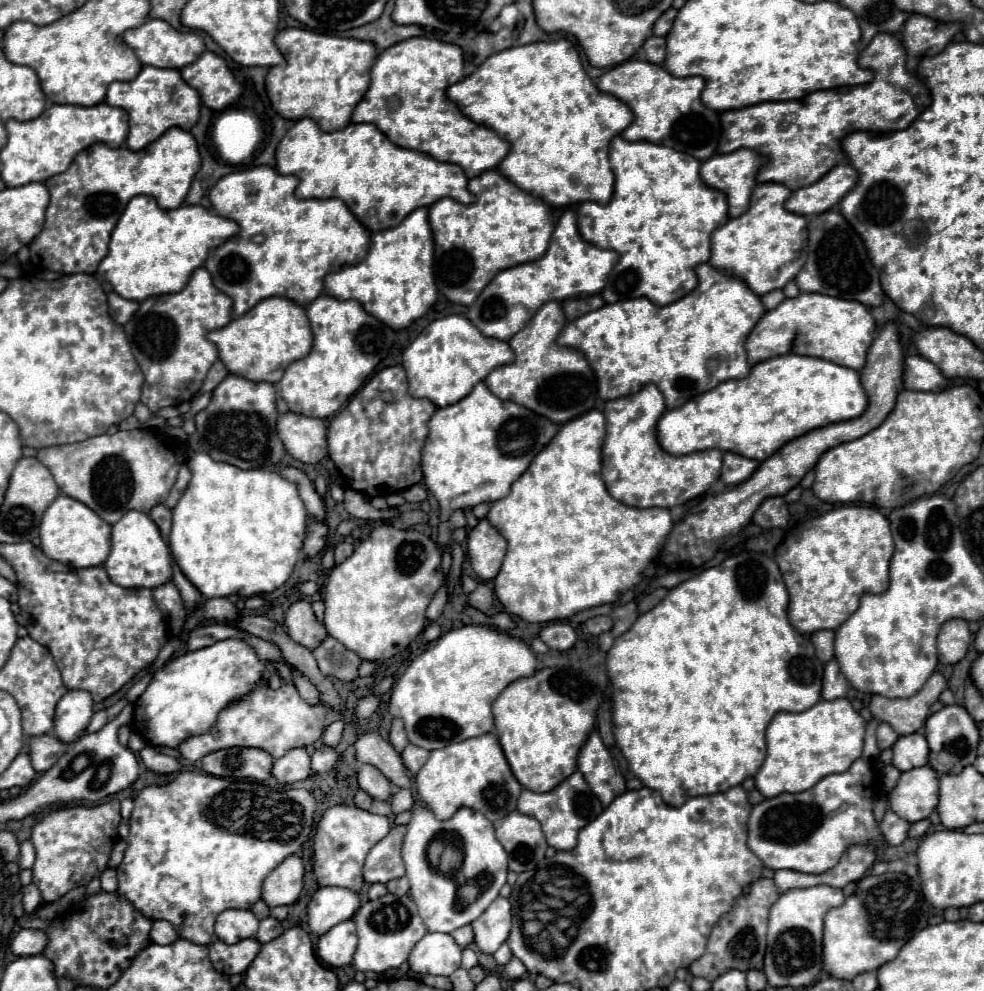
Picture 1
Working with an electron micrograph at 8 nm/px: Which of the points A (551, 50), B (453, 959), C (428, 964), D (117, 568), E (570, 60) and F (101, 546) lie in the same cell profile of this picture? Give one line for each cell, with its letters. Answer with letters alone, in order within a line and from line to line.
A E
B C
D
F

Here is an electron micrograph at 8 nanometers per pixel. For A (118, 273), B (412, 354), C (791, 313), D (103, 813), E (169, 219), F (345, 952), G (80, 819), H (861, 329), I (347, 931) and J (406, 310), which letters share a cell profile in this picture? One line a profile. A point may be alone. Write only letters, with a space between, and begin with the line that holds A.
A E
B
C H
D G
F I
J

